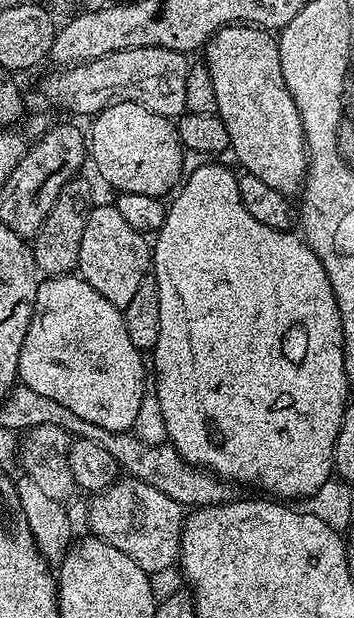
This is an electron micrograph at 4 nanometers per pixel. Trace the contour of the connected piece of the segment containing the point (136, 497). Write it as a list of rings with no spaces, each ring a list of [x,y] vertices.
[[[117,478],[105,491],[93,494],[92,531],[97,539],[122,549],[130,561],[149,573],[164,571],[180,557],[180,538],[184,532],[185,508],[178,501],[166,497],[154,485],[146,485],[141,479]]]

